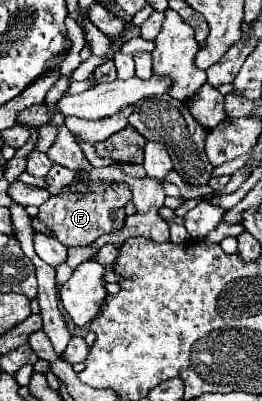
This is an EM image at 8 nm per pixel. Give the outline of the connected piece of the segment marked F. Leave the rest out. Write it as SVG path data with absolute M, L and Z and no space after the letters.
M79 169L75 181L87 183L87 191L61 191L59 195L49 197L45 205L39 207L37 219L47 223L53 235L65 247L89 247L101 235L123 229L123 221L127 217L125 205L131 201L131 191L127 183L97 183L89 179L85 169Z

